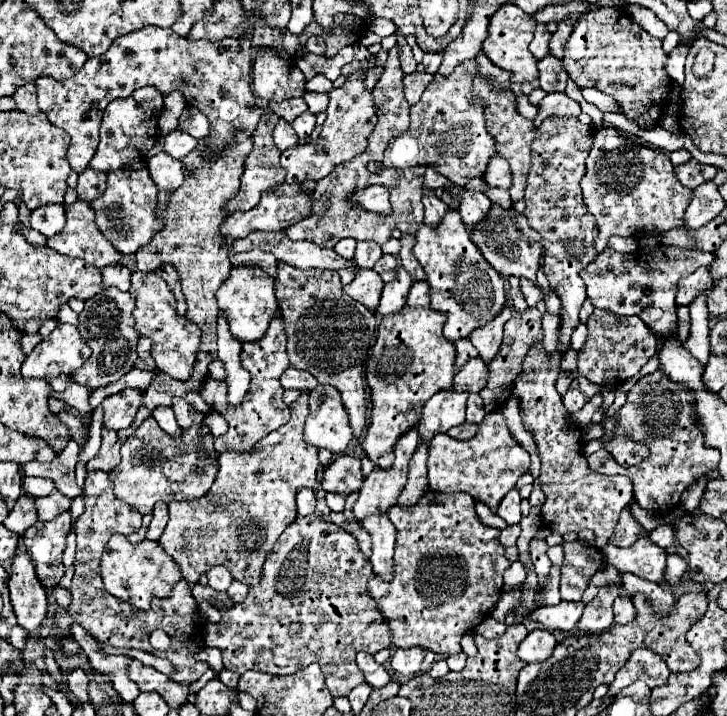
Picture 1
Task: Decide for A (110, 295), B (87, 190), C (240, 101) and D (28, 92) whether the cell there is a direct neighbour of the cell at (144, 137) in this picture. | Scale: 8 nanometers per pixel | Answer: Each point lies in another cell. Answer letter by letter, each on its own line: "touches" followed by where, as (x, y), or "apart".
A: apart
B: touches (97, 169)
C: touches (112, 101)
D: apart

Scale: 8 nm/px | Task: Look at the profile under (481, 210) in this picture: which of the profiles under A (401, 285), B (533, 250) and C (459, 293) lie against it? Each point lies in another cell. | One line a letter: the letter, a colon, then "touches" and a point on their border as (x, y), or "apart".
A: apart
B: touches (483, 218)
C: touches (463, 220)

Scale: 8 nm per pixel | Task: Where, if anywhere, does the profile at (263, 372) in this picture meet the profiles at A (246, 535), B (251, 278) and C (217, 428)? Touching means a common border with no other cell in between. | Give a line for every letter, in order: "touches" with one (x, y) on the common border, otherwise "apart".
A: touches (262, 439)
B: touches (265, 331)
C: touches (225, 421)

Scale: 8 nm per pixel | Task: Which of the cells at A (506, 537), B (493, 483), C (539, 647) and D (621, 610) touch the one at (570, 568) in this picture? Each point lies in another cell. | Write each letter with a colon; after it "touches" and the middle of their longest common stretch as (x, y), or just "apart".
A: apart
B: apart
C: apart
D: apart

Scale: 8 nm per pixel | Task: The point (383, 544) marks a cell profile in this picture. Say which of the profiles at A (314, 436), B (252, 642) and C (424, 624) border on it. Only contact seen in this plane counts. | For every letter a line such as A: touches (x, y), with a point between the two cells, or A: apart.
A: apart
B: touches (371, 565)
C: touches (394, 552)

